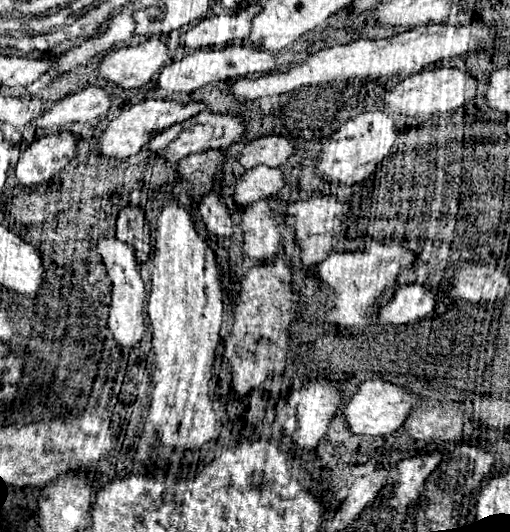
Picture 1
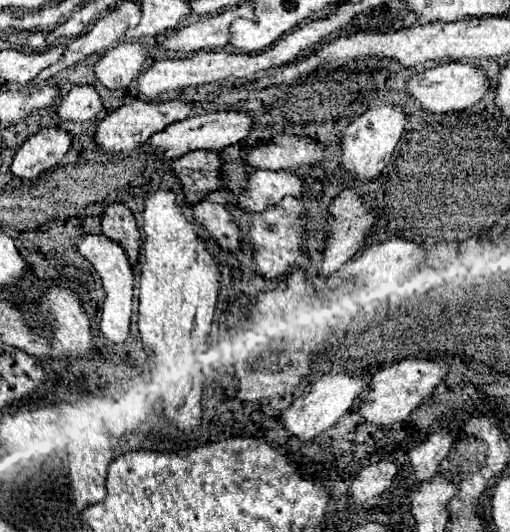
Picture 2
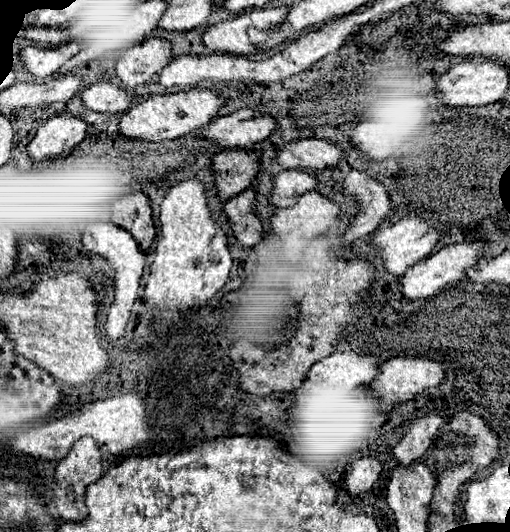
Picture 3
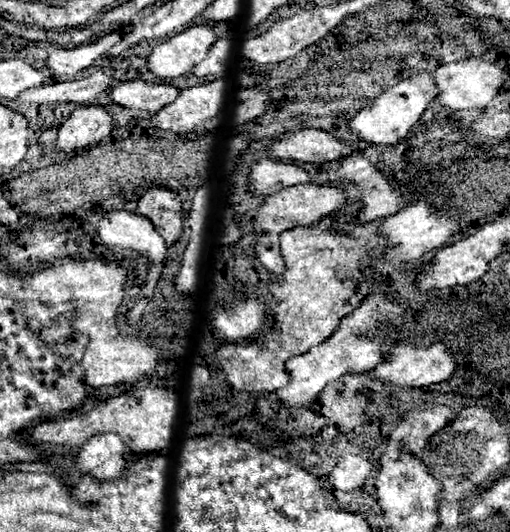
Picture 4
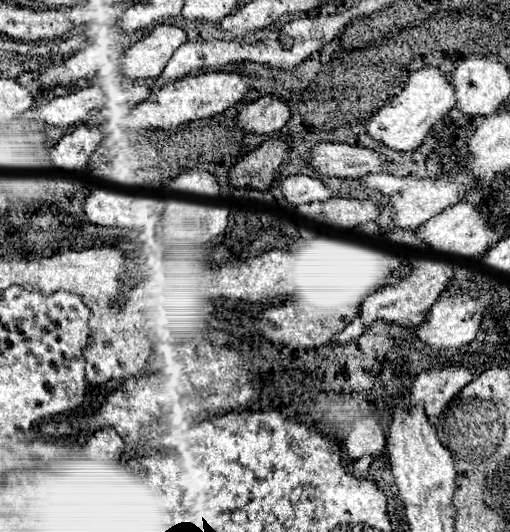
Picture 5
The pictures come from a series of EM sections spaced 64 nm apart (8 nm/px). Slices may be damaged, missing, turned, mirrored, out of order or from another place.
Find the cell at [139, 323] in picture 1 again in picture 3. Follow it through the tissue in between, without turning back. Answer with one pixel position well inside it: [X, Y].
[104, 239]

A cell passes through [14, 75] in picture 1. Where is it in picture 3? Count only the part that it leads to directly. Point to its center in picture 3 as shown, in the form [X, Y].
[42, 63]

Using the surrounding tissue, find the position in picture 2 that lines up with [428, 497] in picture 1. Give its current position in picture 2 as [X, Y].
[437, 495]

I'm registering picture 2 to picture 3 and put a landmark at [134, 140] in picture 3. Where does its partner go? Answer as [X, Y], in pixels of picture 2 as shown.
[117, 142]

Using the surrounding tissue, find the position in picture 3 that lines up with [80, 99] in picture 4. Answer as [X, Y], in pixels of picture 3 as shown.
[62, 95]

